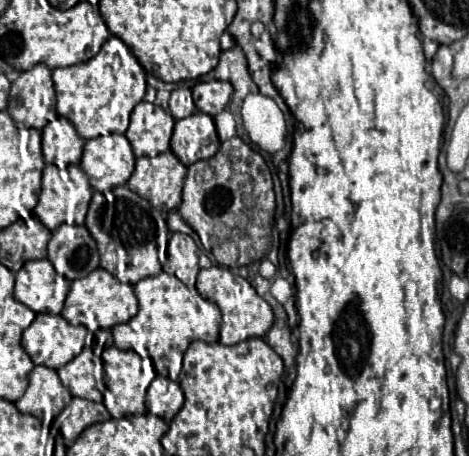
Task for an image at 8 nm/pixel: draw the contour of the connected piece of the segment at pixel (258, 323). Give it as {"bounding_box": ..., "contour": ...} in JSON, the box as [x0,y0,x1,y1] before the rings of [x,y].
{"bounding_box":[197,266,273,346],"contour":[[[211,266],[207,270],[201,270],[197,276],[197,292],[215,302],[223,314],[221,322],[221,332],[219,332],[219,342],[233,346],[237,342],[243,342],[253,336],[263,336],[271,324],[273,324],[273,310],[271,306],[255,292],[255,288],[241,276],[231,274],[229,268],[225,266]]]}

